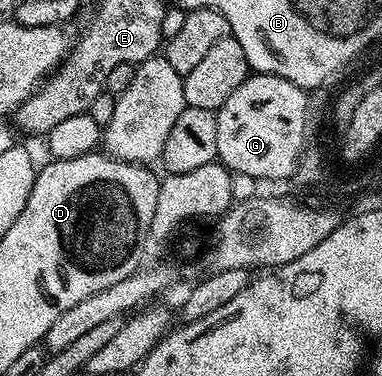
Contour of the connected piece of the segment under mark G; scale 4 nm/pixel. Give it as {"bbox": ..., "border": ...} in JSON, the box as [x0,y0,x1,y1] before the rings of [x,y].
{"bbox":[218,74,305,180],"border":[[[248,74],[233,97],[218,109],[218,162],[236,176],[290,180],[298,169],[295,151],[299,151],[299,135],[303,135],[303,118],[305,105],[297,85],[276,75]]]}

